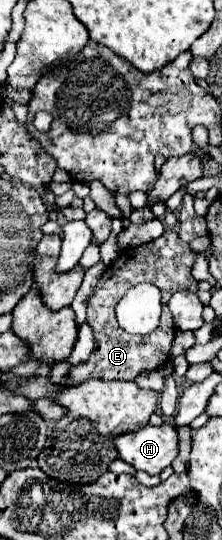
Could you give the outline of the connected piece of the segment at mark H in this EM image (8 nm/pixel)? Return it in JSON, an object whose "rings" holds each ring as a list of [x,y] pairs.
{"rings":[[[168,423],[160,427],[144,425],[134,433],[116,437],[114,445],[120,459],[130,463],[136,471],[160,475],[178,455],[178,433]]]}

